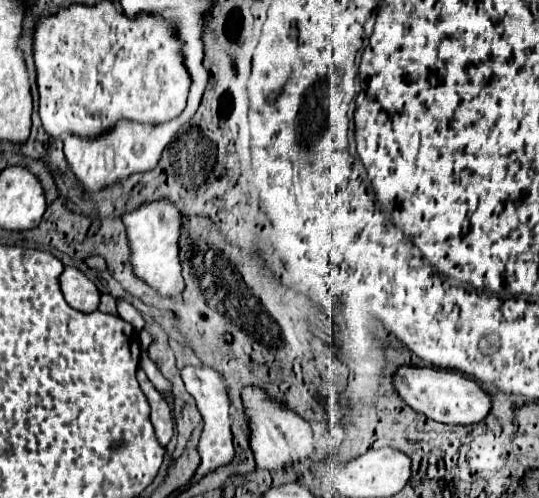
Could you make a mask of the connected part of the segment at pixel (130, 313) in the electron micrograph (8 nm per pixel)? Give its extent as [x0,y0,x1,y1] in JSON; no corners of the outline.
[119,299,145,331]

